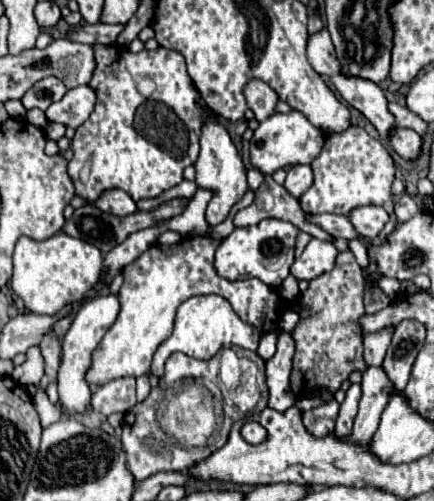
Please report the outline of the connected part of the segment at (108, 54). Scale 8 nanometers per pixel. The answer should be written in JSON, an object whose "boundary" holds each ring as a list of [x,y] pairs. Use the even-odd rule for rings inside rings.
{"boundary":[[[94,46],[96,52],[96,70],[90,86],[96,90],[96,106],[90,118],[76,128],[76,134],[70,142],[74,158],[68,162],[68,174],[74,182],[76,196],[94,204],[102,192],[120,188],[128,192],[134,200],[156,198],[164,190],[180,184],[182,170],[196,162],[200,152],[200,134],[202,134],[202,106],[198,102],[198,90],[192,78],[186,72],[186,60],[180,52],[168,48],[142,50],[132,54],[126,48],[118,46]],[[90,160],[90,178],[86,184],[78,182],[78,172]]]}

